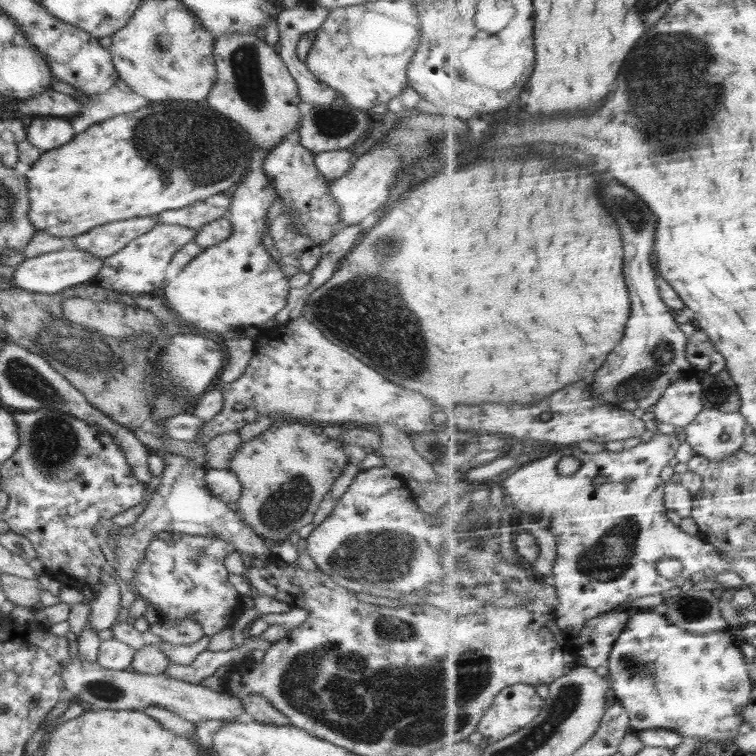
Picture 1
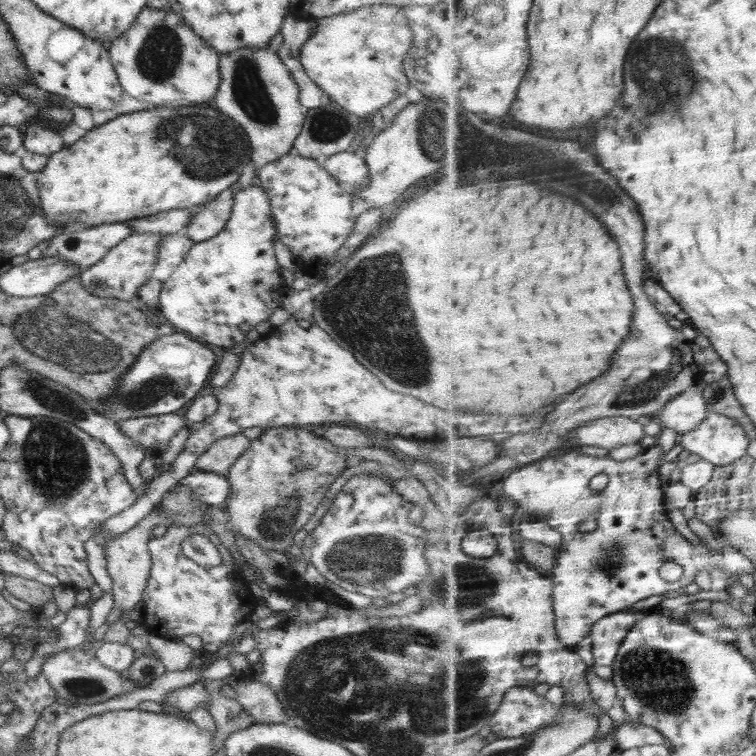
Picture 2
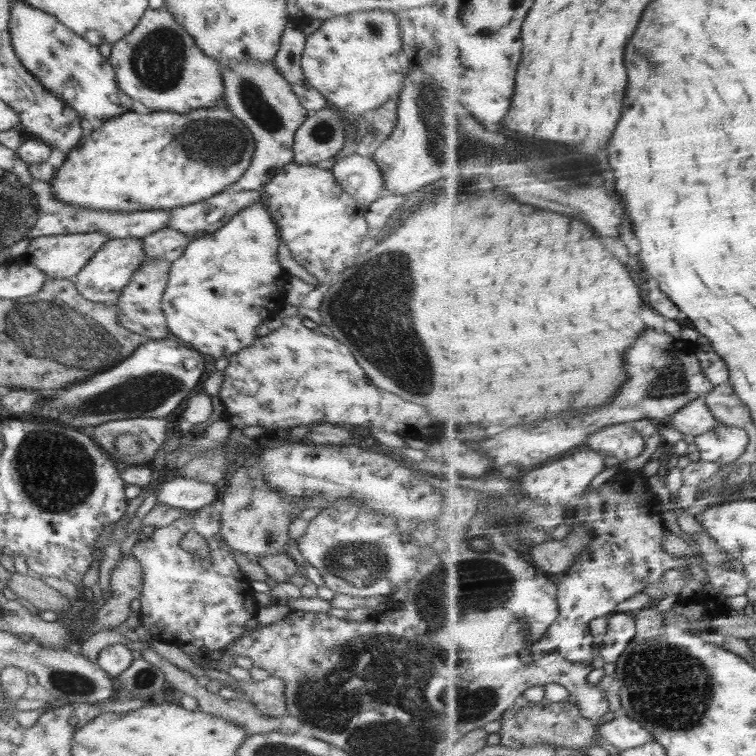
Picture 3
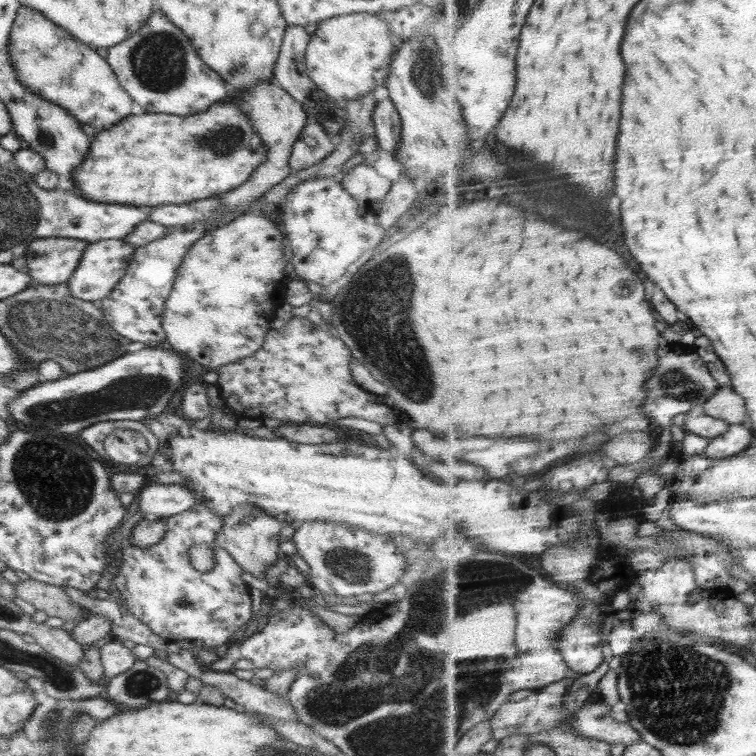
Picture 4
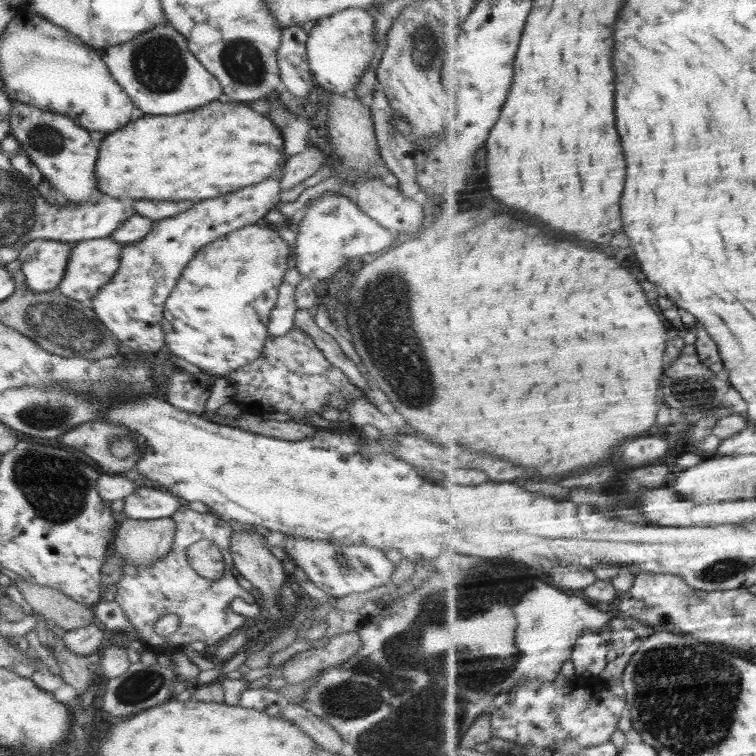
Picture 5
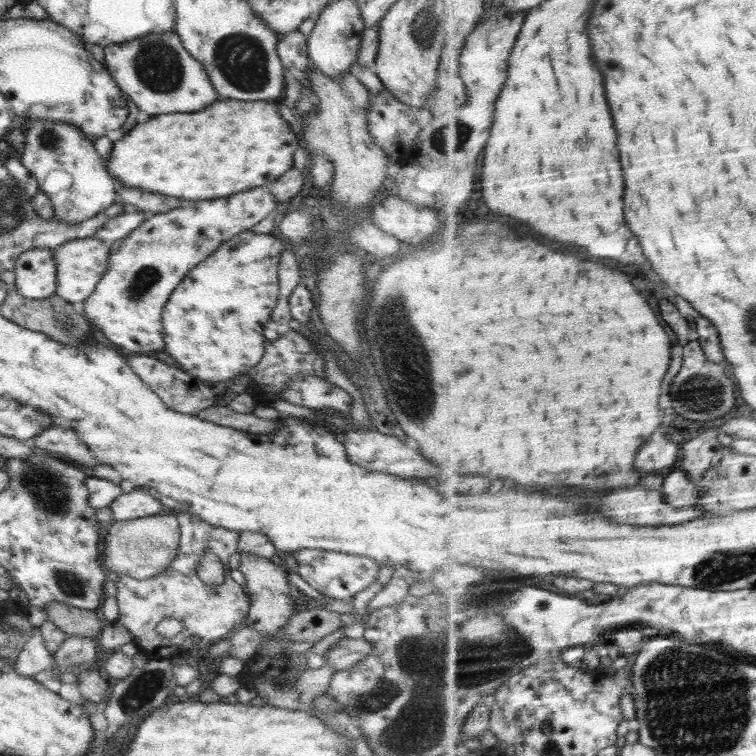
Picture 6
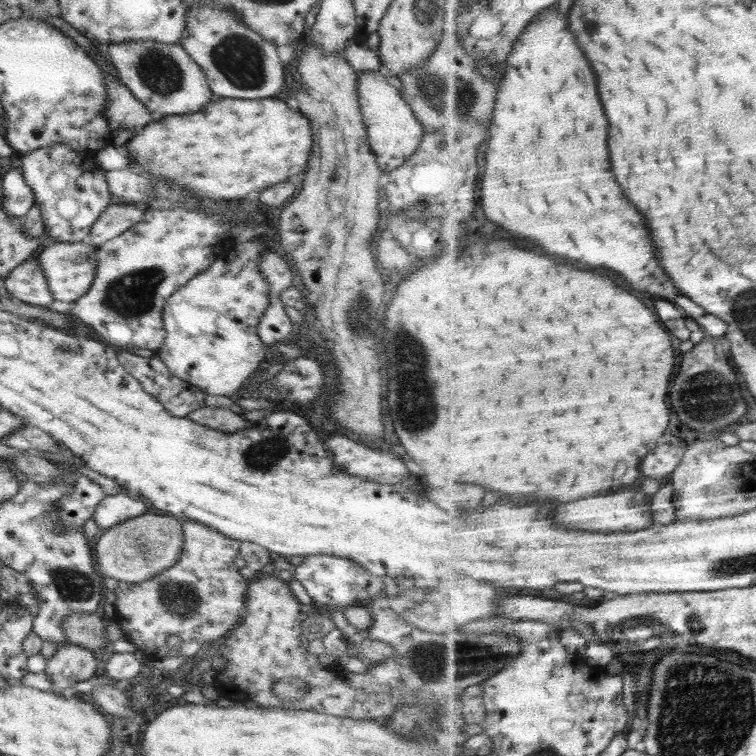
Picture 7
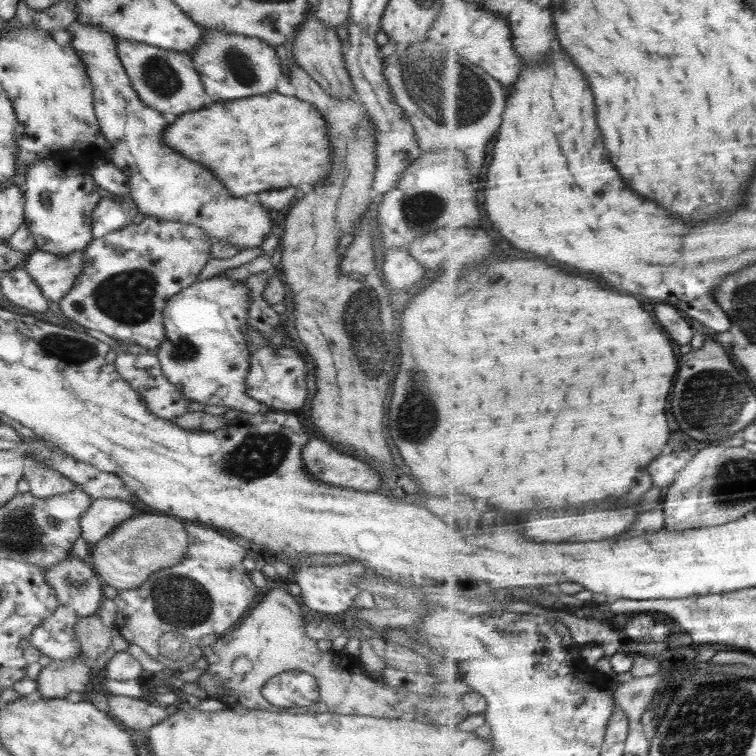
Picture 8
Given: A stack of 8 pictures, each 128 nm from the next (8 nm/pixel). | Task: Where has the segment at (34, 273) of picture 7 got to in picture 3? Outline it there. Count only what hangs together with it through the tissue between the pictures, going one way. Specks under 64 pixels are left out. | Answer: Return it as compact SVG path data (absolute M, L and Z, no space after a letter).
M87 232L86 234L58 234L33 238L25 250L25 262L40 269L48 279L74 278L89 258L110 238L103 232Z

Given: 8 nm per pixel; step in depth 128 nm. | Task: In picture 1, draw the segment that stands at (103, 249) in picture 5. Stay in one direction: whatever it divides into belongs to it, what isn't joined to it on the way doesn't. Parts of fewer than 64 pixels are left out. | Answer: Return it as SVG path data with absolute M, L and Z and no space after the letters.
M158 223L152 230L132 239L116 254L105 257L104 266L100 267L98 274L90 280L96 286L117 293L136 294L146 296L147 293L159 292L168 283L166 270L171 258L177 250L187 242L193 241L198 229L186 228L176 224Z

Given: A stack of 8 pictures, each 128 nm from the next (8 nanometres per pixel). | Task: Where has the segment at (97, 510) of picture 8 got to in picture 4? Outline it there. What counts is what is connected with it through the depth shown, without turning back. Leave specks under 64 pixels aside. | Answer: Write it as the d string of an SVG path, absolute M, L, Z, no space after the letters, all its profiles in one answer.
M152 483L136 493L138 511L146 518L162 519L190 510L198 499L182 484Z

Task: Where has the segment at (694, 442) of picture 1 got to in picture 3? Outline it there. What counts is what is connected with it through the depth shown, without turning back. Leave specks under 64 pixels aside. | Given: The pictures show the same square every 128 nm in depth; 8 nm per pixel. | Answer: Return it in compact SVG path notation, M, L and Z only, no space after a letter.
M721 422L718 429L696 437L696 444L701 450L702 460L726 465L738 460L746 452L750 436L748 430Z

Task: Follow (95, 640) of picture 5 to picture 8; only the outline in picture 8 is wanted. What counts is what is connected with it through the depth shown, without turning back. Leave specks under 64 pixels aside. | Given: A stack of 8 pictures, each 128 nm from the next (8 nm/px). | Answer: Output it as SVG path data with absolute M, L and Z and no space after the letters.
M76 657L71 660L54 660L42 667L37 676L37 690L44 698L66 698L70 692L88 690L91 662Z

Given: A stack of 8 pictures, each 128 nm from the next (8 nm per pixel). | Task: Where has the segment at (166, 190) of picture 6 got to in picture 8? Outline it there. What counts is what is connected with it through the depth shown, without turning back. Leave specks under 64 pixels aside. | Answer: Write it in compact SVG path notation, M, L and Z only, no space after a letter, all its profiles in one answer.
M272 91L264 96L250 96L250 98L237 98L236 102L216 101L212 108L198 110L196 114L189 112L180 114L179 118L170 123L163 132L166 146L184 154L188 160L196 160L210 168L220 182L230 190L230 194L245 197L246 194L262 192L264 188L288 188L300 184L323 184L330 170L332 170L333 148L328 146L328 126L322 114L308 102L298 98L282 96Z

